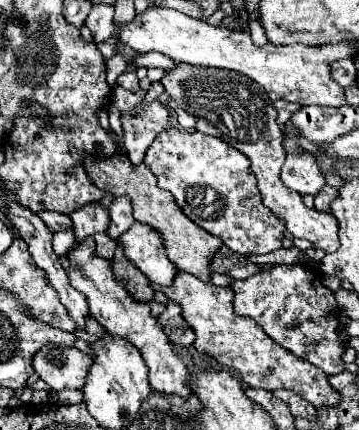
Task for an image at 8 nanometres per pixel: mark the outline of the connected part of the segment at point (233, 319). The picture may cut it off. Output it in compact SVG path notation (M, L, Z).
M179 271L171 287L157 287L151 285L155 291L163 291L169 299L181 305L183 319L191 325L195 331L195 349L201 353L207 353L217 363L233 369L239 373L239 377L255 389L291 389L303 399L311 401L315 407L323 405L335 405L341 401L341 395L329 385L327 373L319 371L315 365L307 363L305 359L295 357L287 349L279 347L273 339L267 337L267 333L251 319L251 317L239 317L233 311L233 291L231 287L217 287L211 283L205 283L197 279L191 273Z

